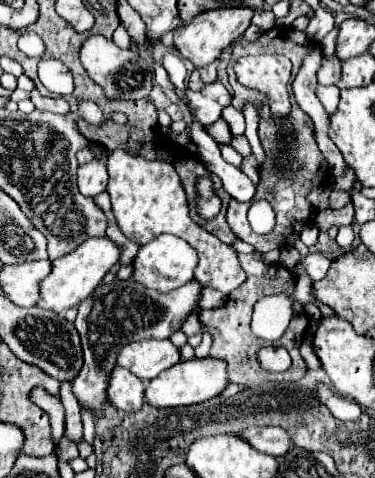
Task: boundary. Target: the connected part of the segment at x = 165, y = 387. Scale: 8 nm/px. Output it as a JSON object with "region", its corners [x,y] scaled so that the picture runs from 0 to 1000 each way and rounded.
{"region":[[[515,747],[504,755],[477,755],[451,776],[435,776],[429,785],[419,785],[419,793],[403,793],[387,814],[387,835],[408,851],[493,851],[493,847],[520,847],[563,831],[579,831],[605,805],[611,805],[611,793],[605,793],[605,768],[595,751]]]}

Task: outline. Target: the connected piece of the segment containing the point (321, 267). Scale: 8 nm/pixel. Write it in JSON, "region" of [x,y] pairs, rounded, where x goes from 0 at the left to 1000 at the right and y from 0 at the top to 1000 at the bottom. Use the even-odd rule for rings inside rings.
{"region":[[[835,525],[808,542],[808,554],[813,554],[829,588],[851,588],[872,575],[872,567],[883,559],[883,542],[851,525]]]}

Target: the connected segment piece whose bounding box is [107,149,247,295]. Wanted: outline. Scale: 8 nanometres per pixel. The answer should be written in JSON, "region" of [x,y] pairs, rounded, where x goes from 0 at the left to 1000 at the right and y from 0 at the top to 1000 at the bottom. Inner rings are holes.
{"region":[[[307,312],[285,328],[285,354],[291,354],[291,387],[285,404],[296,412],[301,450],[312,458],[317,479],[328,492],[365,513],[387,513],[419,492],[456,487],[483,500],[493,500],[509,517],[520,517],[531,533],[531,554],[520,563],[520,579],[541,600],[579,605],[600,617],[611,617],[621,605],[632,605],[653,588],[653,567],[643,563],[632,546],[632,529],[621,517],[584,504],[573,492],[547,483],[536,471],[525,471],[504,450],[504,425],[499,408],[488,400],[483,374],[472,370],[472,358],[456,341],[440,337],[397,337],[376,324],[339,320],[328,312]]]}

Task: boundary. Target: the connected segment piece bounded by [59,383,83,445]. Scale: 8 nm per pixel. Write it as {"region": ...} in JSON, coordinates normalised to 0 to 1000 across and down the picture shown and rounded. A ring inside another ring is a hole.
{"region":[[[189,801],[163,805],[163,822],[157,822],[168,851],[173,851],[173,914],[184,923],[195,923],[200,931],[216,927],[221,918],[221,885],[216,885],[216,851],[205,843],[205,835],[189,822]]]}

